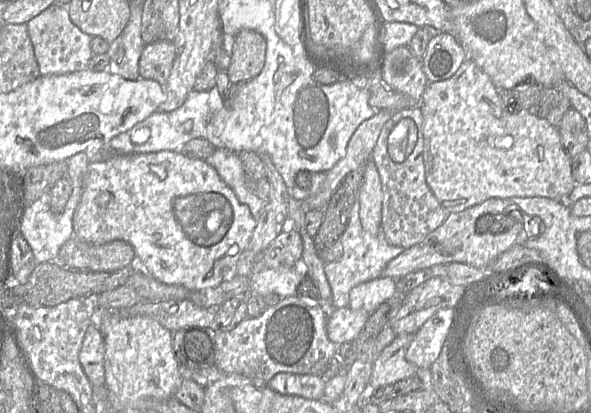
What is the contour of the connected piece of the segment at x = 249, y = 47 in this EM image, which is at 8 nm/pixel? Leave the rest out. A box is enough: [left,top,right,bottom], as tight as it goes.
[224,29,266,85]

